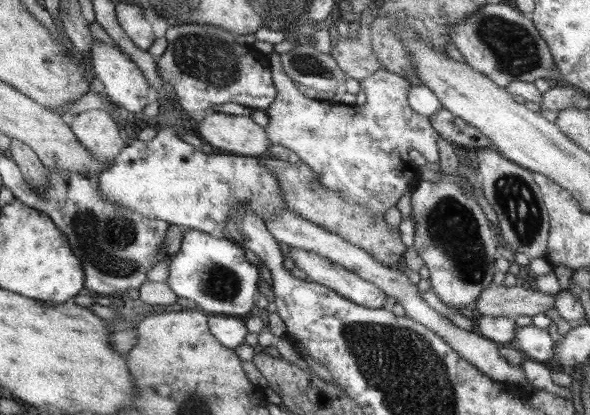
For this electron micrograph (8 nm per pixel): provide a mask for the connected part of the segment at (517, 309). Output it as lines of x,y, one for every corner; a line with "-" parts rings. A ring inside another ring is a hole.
495,284
495,287
483,290
478,301
471,303
470,308
474,309
477,315
514,319
519,315
535,317
544,314
547,309
554,307
553,303
555,294

